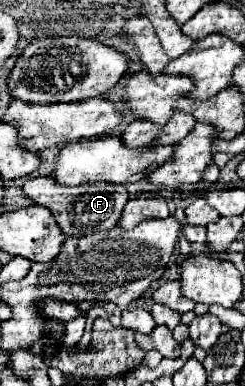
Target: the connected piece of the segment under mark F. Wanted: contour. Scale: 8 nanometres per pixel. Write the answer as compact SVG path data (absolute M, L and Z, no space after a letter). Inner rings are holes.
M53 176L29 178L23 184L23 194L29 196L35 204L47 206L57 218L57 224L61 226L61 230L65 230L65 234L69 236L87 236L87 234L117 226L123 206L129 200L129 194L123 184L93 182L87 186L63 186Z

